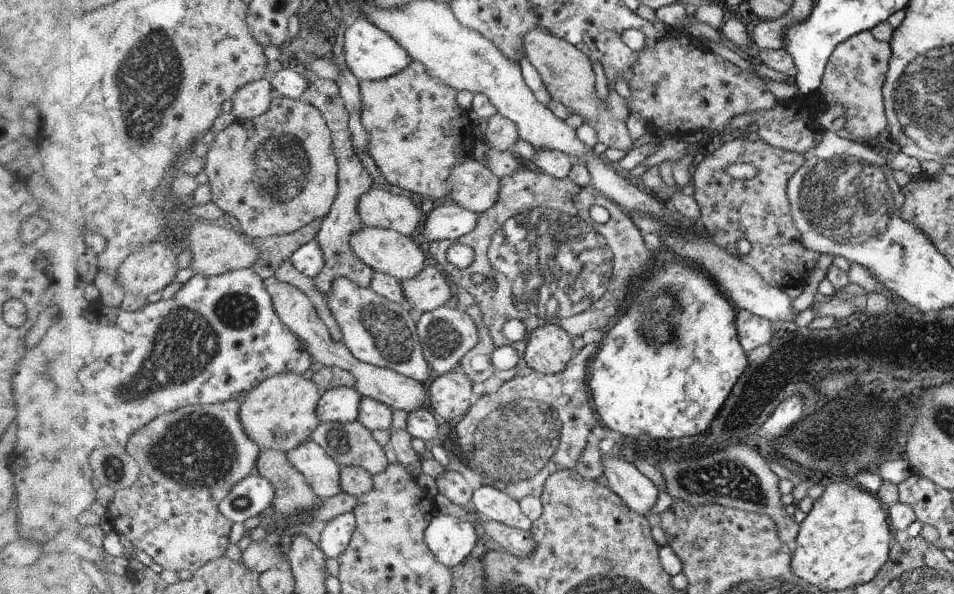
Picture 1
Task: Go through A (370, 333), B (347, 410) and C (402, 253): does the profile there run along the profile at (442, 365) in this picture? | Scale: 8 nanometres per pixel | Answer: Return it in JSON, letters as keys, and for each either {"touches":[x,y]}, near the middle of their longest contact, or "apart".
{"A":{"touches":[422,352]},"B":"apart","C":"apart"}

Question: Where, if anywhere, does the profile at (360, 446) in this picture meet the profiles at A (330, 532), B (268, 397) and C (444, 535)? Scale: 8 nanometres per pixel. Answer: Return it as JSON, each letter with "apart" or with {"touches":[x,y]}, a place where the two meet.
{"A":"apart","B":{"touches":[313,430]},"C":"apart"}

